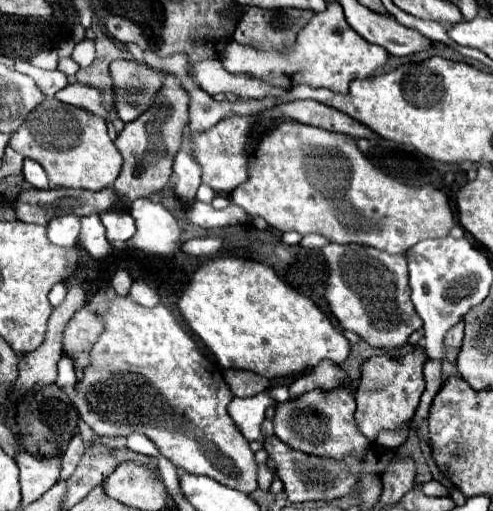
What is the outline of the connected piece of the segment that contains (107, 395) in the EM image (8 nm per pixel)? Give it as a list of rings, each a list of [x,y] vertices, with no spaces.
[[[117,295],[107,301],[103,323],[105,329],[91,347],[89,365],[71,399],[95,435],[113,439],[143,433],[175,467],[253,493],[259,465],[227,415],[223,373],[197,349],[173,313],[163,303],[149,309]]]

